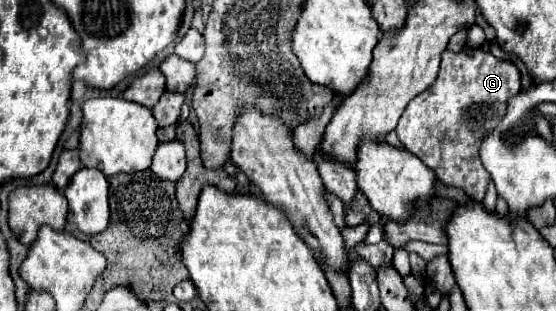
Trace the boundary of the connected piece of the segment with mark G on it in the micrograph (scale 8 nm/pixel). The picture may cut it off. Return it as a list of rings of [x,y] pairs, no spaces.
[[[476,48],[472,52],[446,50],[442,54],[438,78],[428,90],[424,90],[420,96],[416,96],[410,102],[410,106],[404,110],[396,126],[396,134],[406,150],[416,154],[428,168],[436,172],[440,182],[462,188],[470,198],[484,198],[486,188],[492,178],[480,162],[480,146],[484,142],[484,136],[490,134],[498,126],[498,122],[504,118],[508,100],[514,98],[518,92],[520,92],[520,72],[512,62],[492,56],[486,48]]]

